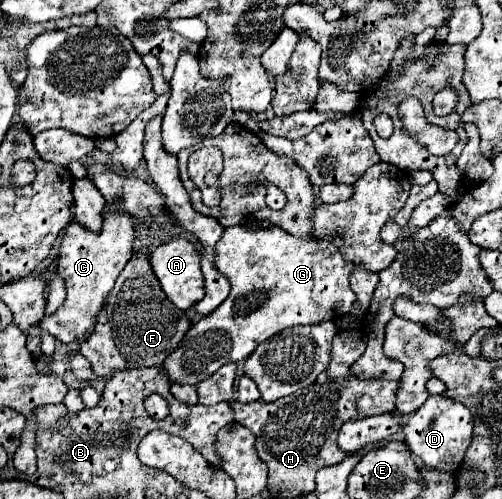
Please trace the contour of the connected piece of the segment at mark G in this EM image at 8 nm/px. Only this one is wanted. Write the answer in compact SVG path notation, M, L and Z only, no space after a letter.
M242 225L226 227L220 241L216 243L216 267L220 269L222 275L228 277L232 287L230 295L214 313L204 315L200 321L196 321L188 329L186 339L182 339L178 347L164 359L162 369L168 375L170 383L198 385L200 381L216 373L222 365L230 361L238 363L248 359L262 341L280 333L282 329L294 327L294 325L336 321L348 315L356 303L356 295L352 293L348 283L354 263L344 261L340 251L330 241L298 239L282 231L280 227L270 227L260 231L248 231Z

